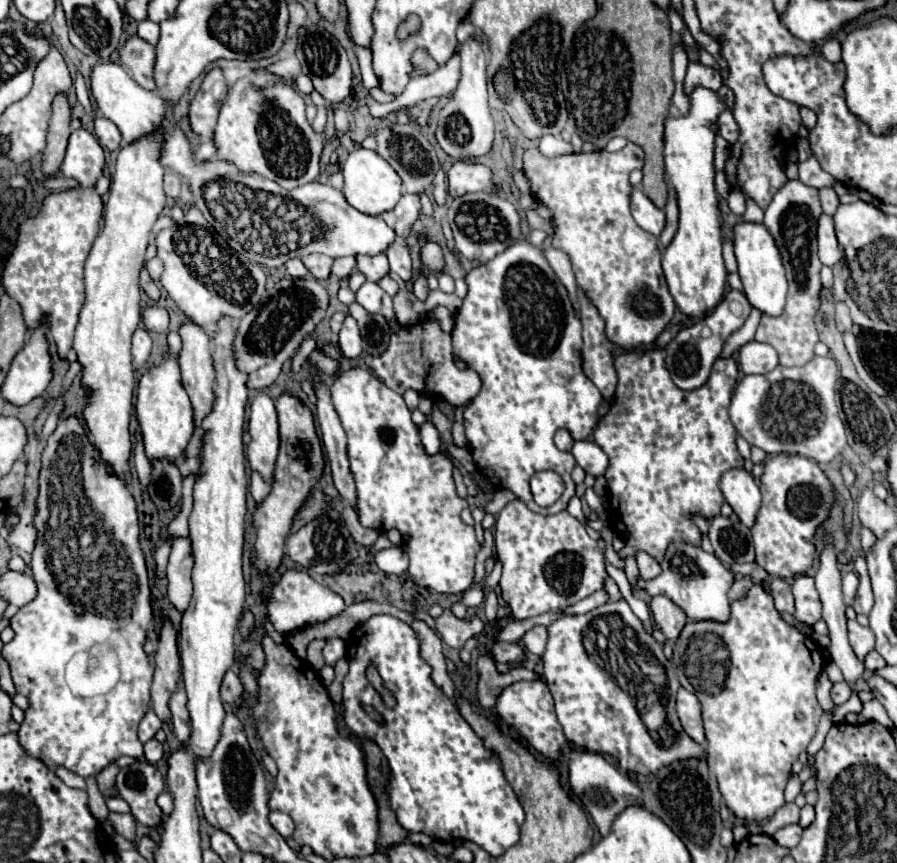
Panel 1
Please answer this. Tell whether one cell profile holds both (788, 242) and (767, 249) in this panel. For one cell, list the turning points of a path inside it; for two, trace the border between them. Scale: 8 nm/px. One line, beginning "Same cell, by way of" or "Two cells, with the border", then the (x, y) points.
Two cells, with the border (762, 314), (780, 316), (785, 309), (788, 294), (788, 278), (781, 252), (779, 252), (775, 237), (772, 235), (772, 232), (769, 232), (763, 221)

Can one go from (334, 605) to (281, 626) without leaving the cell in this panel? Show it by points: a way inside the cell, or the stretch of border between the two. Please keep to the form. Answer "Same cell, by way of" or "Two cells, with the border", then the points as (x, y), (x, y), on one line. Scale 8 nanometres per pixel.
Same cell, by way of (305, 609)

